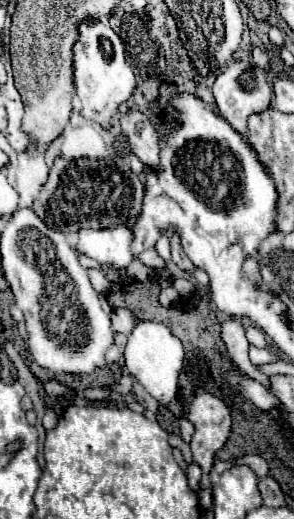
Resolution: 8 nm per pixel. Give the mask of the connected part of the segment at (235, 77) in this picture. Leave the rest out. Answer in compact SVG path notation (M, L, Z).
M234 60L228 62L224 68L220 68L220 74L214 80L212 86L212 94L214 100L218 104L220 114L230 122L230 126L234 130L238 130L242 136L248 134L248 126L246 126L246 118L252 112L262 112L270 106L272 100L272 88L268 84L268 76L266 70L250 64L250 62L242 62L242 60Z

